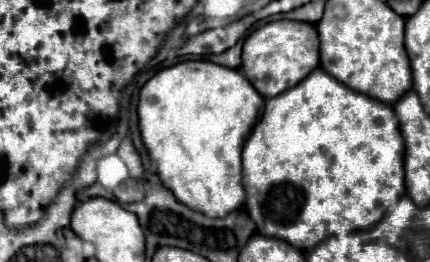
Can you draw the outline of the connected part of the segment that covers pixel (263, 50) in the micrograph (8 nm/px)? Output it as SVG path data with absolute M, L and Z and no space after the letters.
M275 20L251 36L247 36L243 44L243 64L241 72L253 84L253 88L263 98L273 98L287 88L299 84L307 74L311 74L319 66L319 38L313 24L295 22L295 20Z

